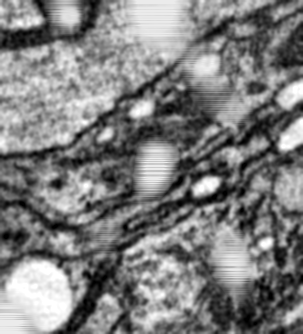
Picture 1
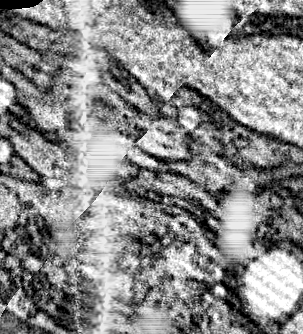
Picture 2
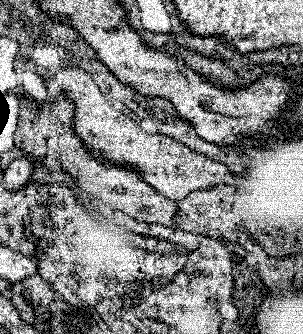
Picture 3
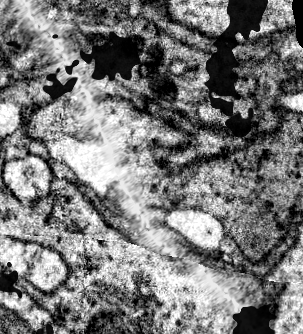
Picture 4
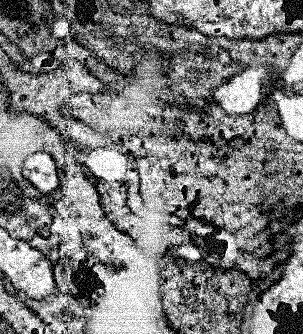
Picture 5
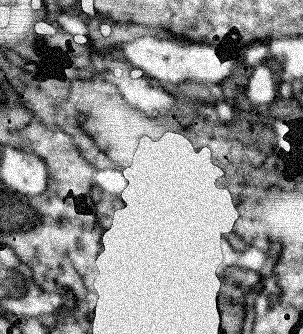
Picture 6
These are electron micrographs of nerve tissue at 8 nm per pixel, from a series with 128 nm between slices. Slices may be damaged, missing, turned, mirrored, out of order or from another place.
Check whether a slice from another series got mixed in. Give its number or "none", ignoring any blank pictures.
none

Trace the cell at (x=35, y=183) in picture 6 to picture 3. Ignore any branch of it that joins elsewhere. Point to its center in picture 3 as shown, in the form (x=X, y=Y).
(x=20, y=175)

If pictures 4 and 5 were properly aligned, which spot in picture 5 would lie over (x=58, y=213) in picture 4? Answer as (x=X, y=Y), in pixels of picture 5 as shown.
(x=65, y=207)

